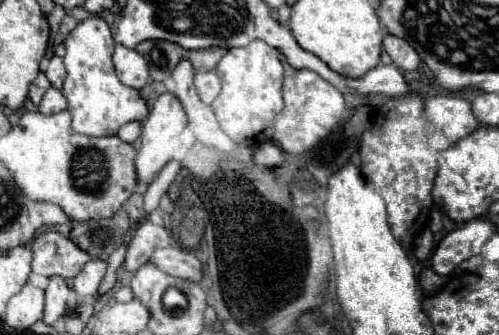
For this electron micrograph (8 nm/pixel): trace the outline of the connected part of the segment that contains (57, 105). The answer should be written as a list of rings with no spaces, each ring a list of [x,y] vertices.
[[[48,88],[48,92],[44,94],[38,110],[42,114],[52,114],[52,112],[66,110],[66,98],[64,98],[64,94],[60,90],[56,90],[56,88]]]

